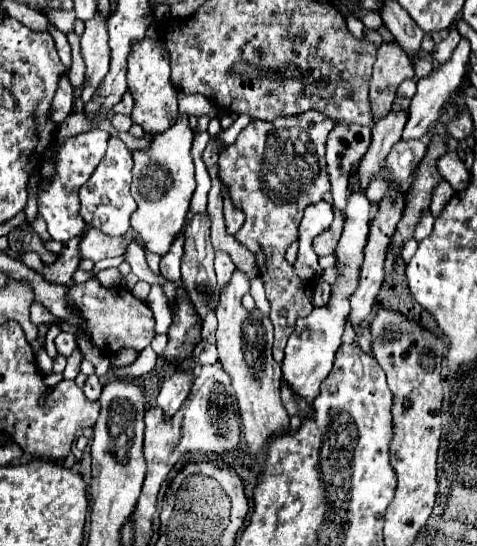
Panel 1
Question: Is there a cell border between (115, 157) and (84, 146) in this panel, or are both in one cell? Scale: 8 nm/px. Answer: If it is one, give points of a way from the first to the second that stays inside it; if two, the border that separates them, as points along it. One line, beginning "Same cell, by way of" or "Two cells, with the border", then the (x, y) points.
Two cells, with the border (88, 226), (82, 218), (82, 214), (80, 214), (81, 202), (79, 191), (91, 178), (93, 171), (95, 171), (101, 159), (105, 156), (110, 137)

